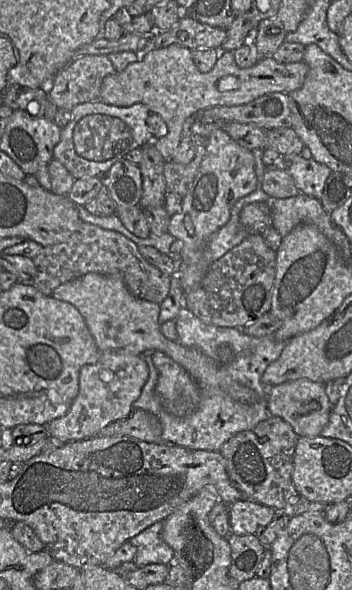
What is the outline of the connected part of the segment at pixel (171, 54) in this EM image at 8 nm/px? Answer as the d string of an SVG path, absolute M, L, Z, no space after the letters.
M172 44L164 48L149 48L138 61L130 63L123 71L106 76L101 85L100 100L118 107L143 103L150 112L159 114L168 126L168 133L153 139L153 143L167 161L176 153L183 124L189 117L209 107L247 104L270 92L288 94L302 86L307 73L308 66L303 61L279 63L271 56L258 60L249 68L240 68L233 51L219 53L212 70L202 73L194 63L192 50Z

